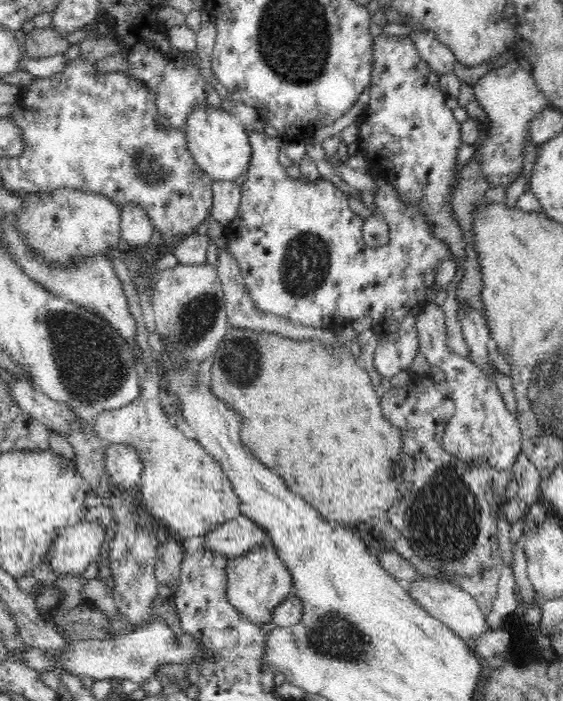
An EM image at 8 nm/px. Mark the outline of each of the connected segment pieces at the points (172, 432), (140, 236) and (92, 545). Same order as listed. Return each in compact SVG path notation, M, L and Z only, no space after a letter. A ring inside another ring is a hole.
M136 400L128 406L114 410L104 410L96 422L93 430L105 443L129 444L136 452L140 452L143 462L138 497L142 497L142 507L159 523L161 528L170 528L173 534L182 541L191 536L202 536L207 530L213 529L223 522L241 515L240 501L230 479L226 476L220 463L196 439L185 437L182 430L174 427L168 421L165 408L158 400Z
M132 203L121 209L121 238L134 248L140 248L150 242L155 227L146 210Z
M85 520L66 527L49 546L44 562L58 577L81 574L99 556L104 542L104 527Z

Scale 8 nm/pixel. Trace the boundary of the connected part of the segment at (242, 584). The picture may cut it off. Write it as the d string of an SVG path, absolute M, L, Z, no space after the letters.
M258 545L239 557L228 558L226 572L229 602L254 625L270 623L275 608L293 592L292 575L273 546Z

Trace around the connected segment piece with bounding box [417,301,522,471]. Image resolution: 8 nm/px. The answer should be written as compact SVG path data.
M435 301L423 306L417 327L421 339L419 353L429 360L432 367L438 366L444 371L445 381L455 402L455 413L443 434L444 449L466 463L484 460L500 471L513 470L516 459L522 454L521 428L517 414L508 411L496 383L476 363L448 348L444 311Z

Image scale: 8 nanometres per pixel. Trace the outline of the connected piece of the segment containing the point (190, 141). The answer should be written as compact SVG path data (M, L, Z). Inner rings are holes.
M197 106L189 116L183 131L187 133L187 147L202 171L214 181L234 181L240 174L245 174L250 164L252 147L244 124L216 106Z

